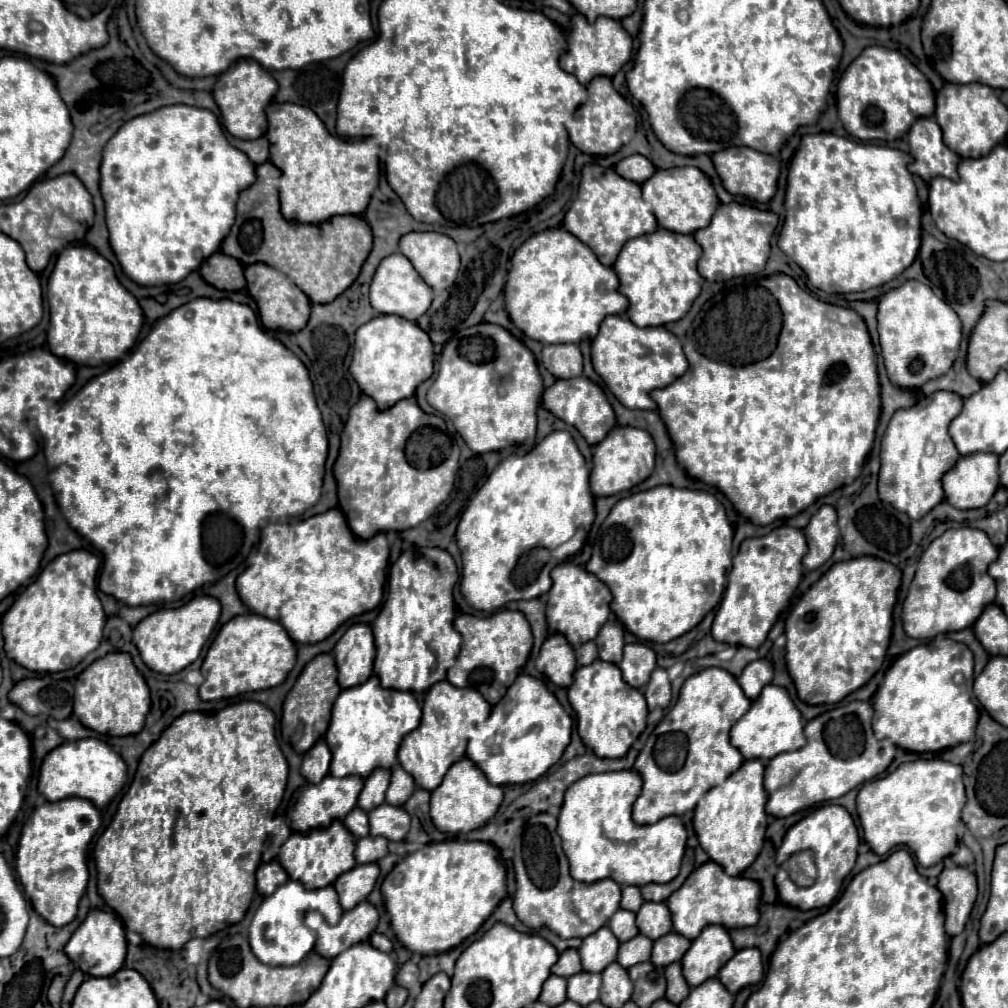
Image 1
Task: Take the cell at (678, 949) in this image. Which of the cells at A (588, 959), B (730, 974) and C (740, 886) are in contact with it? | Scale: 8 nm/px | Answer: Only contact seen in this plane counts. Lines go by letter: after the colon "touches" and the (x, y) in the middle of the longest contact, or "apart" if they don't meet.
A: apart
B: apart
C: touches (681, 934)

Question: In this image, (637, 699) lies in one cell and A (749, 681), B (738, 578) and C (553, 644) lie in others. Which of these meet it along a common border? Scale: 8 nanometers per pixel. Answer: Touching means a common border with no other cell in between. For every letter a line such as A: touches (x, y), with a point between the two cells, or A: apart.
A: apart
B: apart
C: touches (573, 676)

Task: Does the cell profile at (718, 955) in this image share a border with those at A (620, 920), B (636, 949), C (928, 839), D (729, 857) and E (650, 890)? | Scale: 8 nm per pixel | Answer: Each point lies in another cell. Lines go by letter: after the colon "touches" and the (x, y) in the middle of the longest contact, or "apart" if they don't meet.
A: apart
B: apart
C: apart
D: apart
E: apart

